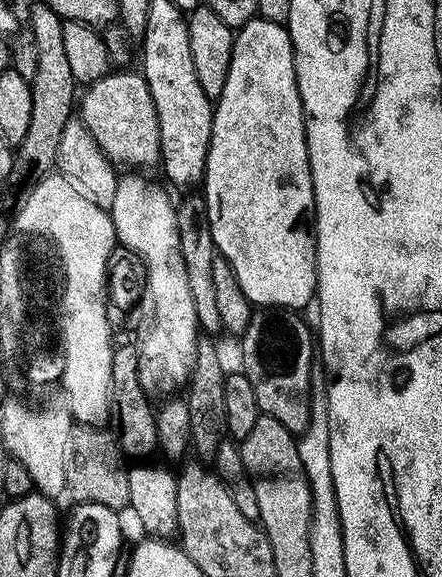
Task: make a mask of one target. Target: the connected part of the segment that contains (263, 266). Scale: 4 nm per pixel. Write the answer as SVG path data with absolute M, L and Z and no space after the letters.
M255 17L249 19L244 26L237 28L232 49L232 61L228 69L228 81L224 85L224 93L217 99L214 108L214 124L206 162L204 194L214 250L221 258L228 261L232 273L236 273L236 281L240 281L240 289L244 289L244 297L248 297L250 304L258 309L303 309L302 307L308 306L309 303L311 306L318 290L318 249L316 235L312 230L314 182L310 172L310 158L306 144L306 122L302 116L302 102L296 85L294 46L290 40L289 30L281 23L273 23L261 17Z

